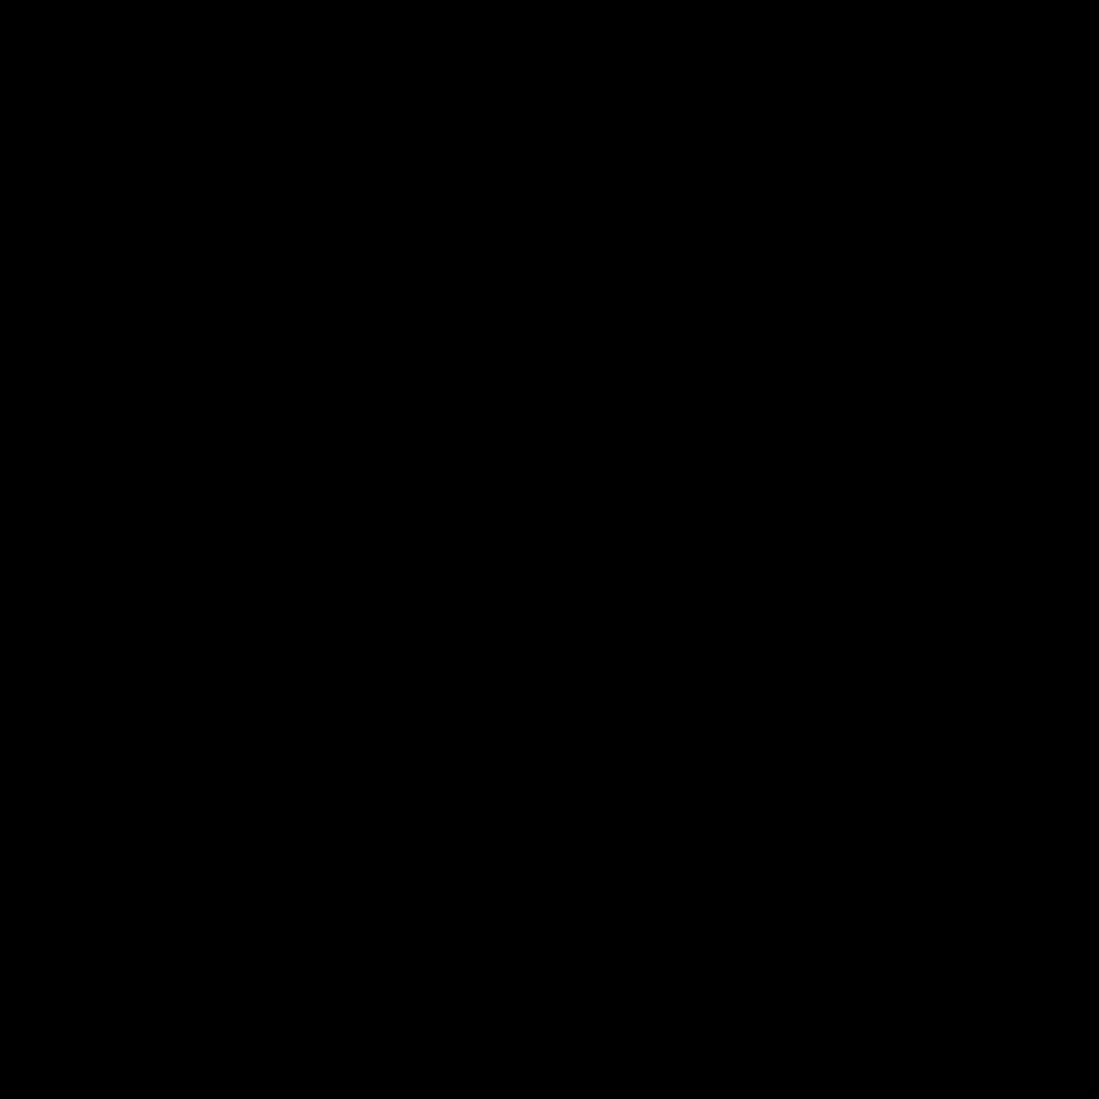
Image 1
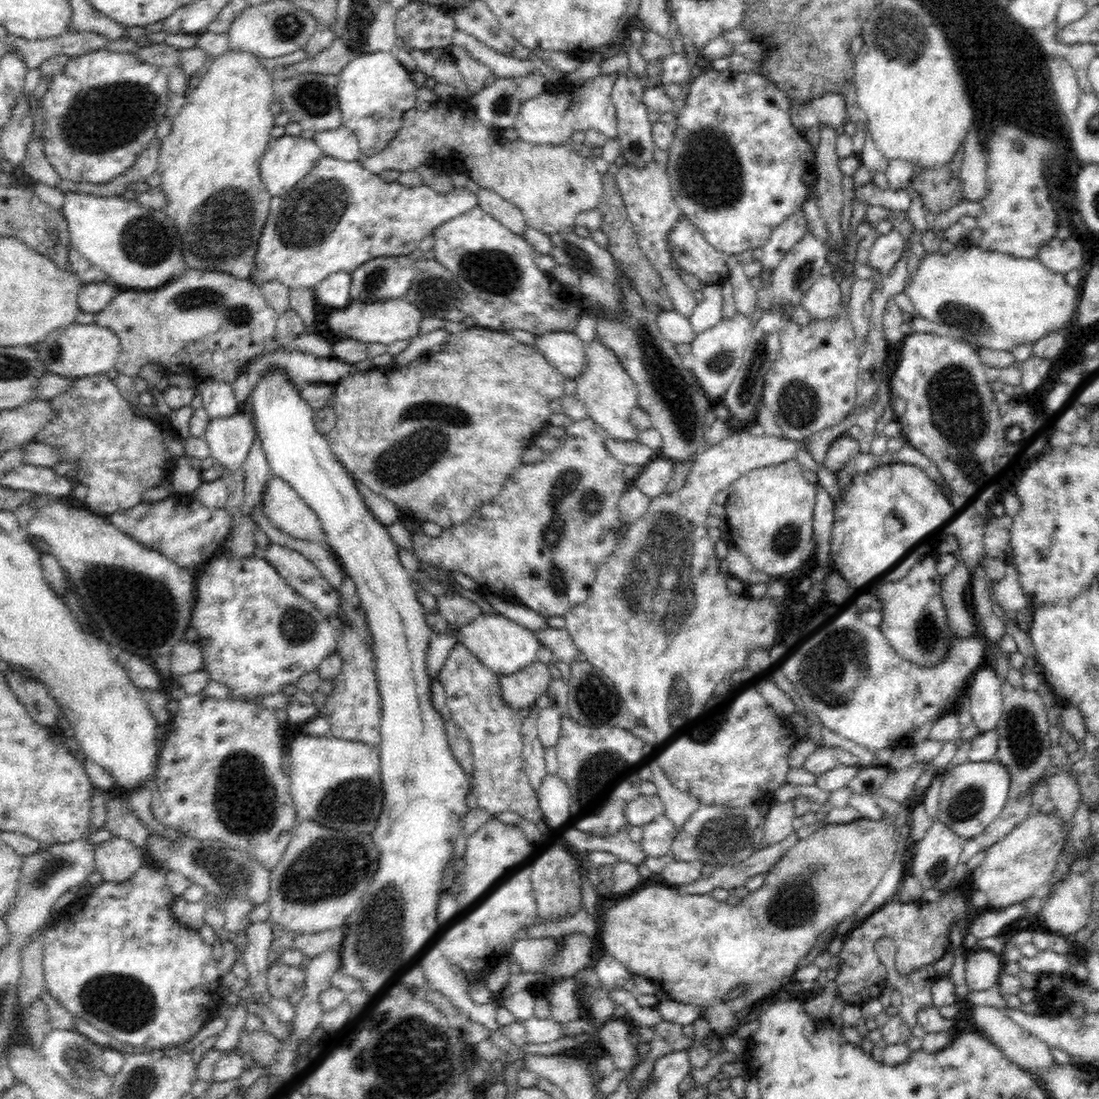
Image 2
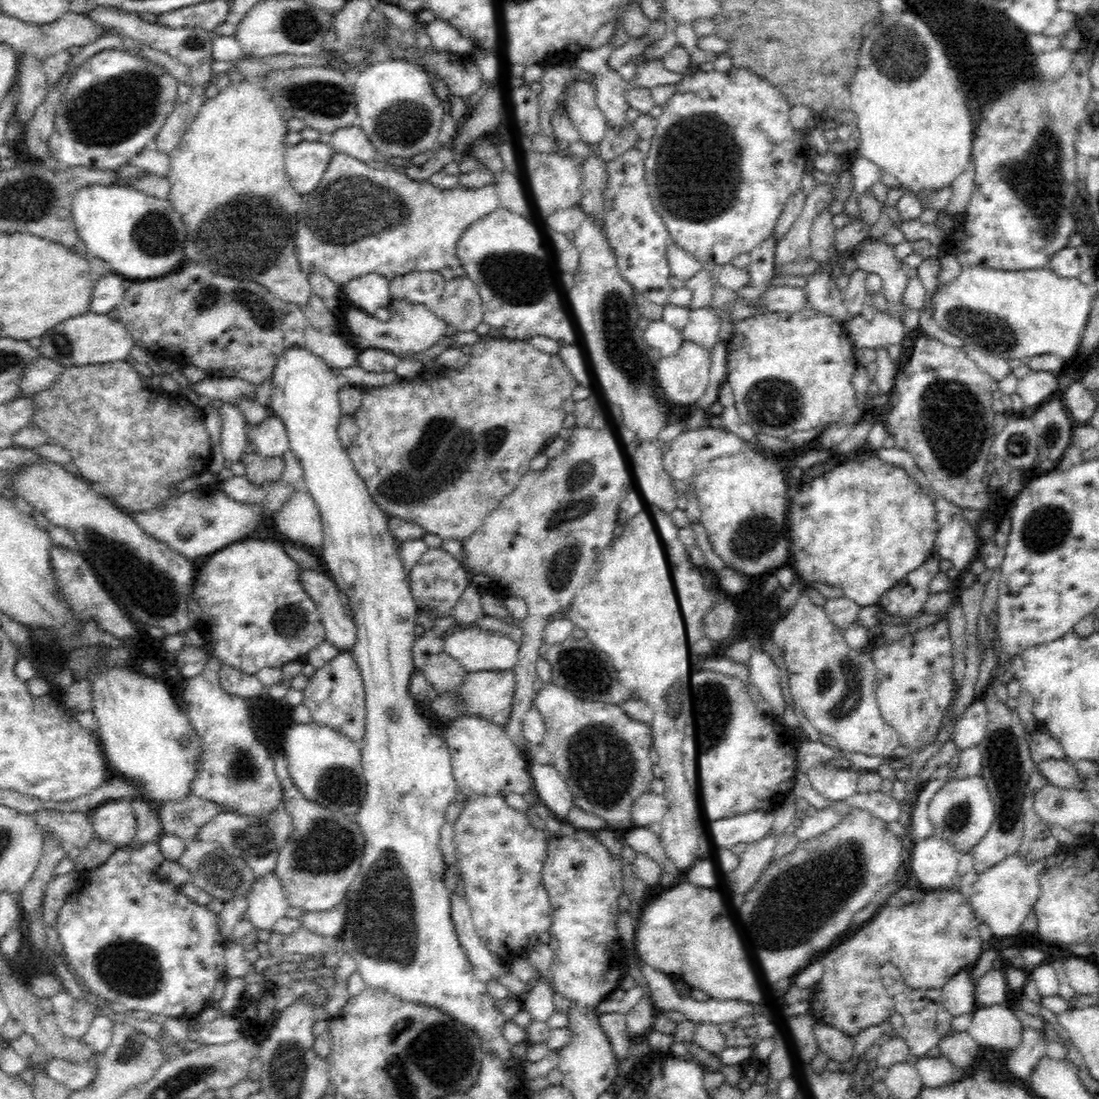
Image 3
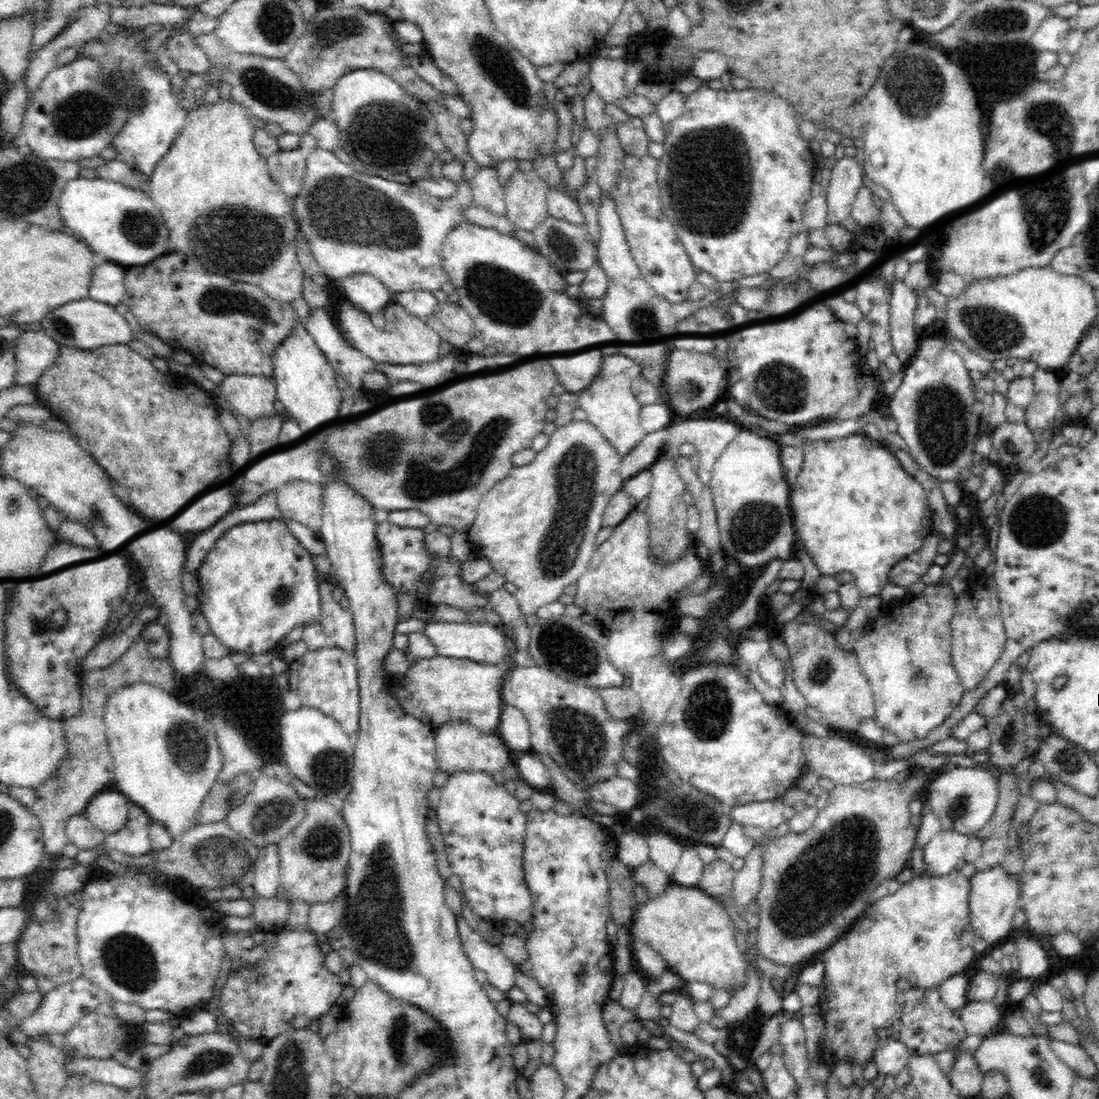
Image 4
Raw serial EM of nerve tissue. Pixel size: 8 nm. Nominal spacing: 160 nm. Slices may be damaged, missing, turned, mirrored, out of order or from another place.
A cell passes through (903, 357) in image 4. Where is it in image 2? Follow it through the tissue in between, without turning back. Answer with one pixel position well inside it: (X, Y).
(885, 251)

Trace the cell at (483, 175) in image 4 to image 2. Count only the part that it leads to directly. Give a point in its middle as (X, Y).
(511, 217)

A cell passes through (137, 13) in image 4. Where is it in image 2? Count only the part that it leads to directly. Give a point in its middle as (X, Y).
(195, 17)

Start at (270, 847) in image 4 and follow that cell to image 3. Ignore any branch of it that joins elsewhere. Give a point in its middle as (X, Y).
(266, 905)

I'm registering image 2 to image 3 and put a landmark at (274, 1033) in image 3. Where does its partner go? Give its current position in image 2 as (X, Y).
(268, 1066)

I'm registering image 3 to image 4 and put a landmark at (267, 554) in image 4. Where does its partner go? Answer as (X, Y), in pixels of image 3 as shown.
(269, 570)

